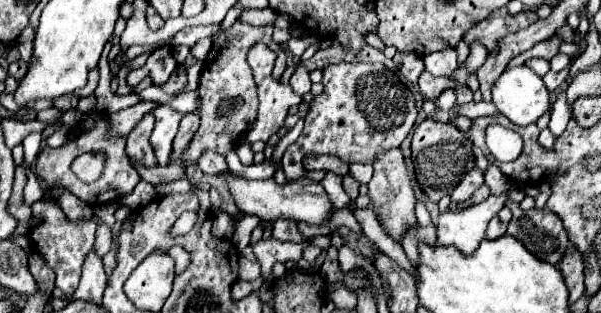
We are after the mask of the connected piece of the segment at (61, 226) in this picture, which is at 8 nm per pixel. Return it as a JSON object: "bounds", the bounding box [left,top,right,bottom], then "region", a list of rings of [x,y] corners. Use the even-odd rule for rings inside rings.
{"bounds":[29,201,95,297],"region":[[[55,201],[33,203],[33,215],[43,219],[43,223],[39,227],[33,227],[29,233],[33,239],[33,249],[39,251],[43,255],[45,263],[55,271],[55,275],[57,275],[55,285],[67,297],[71,297],[73,291],[77,289],[79,279],[81,279],[81,267],[85,261],[85,255],[91,251],[93,241],[95,241],[95,223],[93,221],[87,221],[87,223],[69,221]]]}

